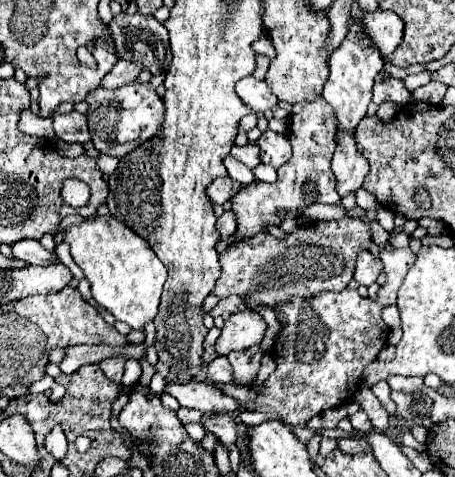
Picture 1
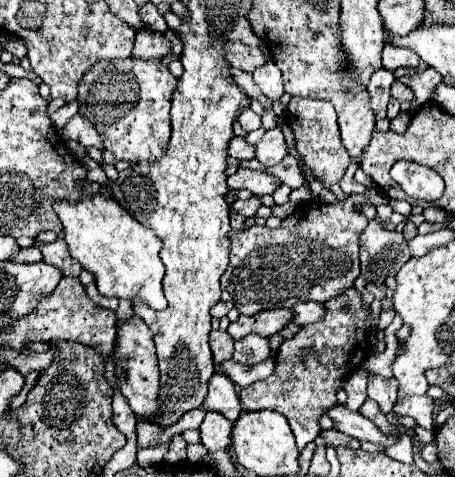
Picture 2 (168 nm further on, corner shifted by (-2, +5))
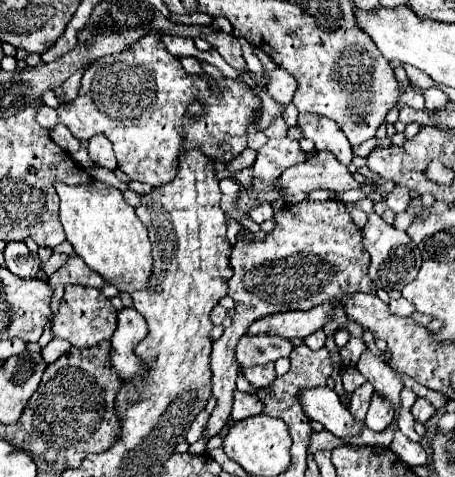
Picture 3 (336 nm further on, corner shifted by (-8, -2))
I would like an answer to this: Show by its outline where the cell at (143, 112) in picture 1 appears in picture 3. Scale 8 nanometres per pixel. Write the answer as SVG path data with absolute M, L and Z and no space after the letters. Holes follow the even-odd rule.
M144 35L130 49L94 61L92 67L88 67L82 75L78 97L72 103L60 105L56 109L58 123L66 125L78 141L88 141L96 133L104 133L114 145L118 167L130 179L150 183L154 187L170 183L176 177L182 151L200 149L204 151L204 155L216 161L222 161L222 163L232 161L236 155L240 155L248 147L246 129L250 123L254 123L258 111L260 111L260 101L256 95L252 95L252 89L246 83L242 83L240 79L226 79L226 77L218 81L212 77L200 79L198 75L188 75L182 69L180 59L174 57L164 47L164 43L160 41L160 35ZM212 85L220 89L220 95L212 95ZM194 101L200 101L204 105L203 114L197 119L188 115L188 105ZM220 141L228 141L232 145L232 151L230 153L220 151L218 147Z

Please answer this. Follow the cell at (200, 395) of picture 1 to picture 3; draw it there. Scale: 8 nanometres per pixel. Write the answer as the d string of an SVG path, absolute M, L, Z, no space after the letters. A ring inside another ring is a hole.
M240 393L234 395L234 407L232 407L232 419L242 421L246 417L254 417L262 413L262 403L256 393Z

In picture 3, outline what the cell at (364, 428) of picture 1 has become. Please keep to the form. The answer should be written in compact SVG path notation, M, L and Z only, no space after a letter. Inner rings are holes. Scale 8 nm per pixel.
M374 395L364 421L366 427L370 427L372 431L384 431L392 421L394 421L392 403L388 403L388 399L380 399L380 395Z

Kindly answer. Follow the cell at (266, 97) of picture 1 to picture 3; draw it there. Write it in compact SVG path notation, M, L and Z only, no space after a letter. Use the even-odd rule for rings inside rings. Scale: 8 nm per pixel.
M276 67L272 73L270 73L270 83L268 83L268 93L272 95L272 99L280 105L288 105L292 101L292 95L296 91L298 83L296 79L284 71L282 67Z

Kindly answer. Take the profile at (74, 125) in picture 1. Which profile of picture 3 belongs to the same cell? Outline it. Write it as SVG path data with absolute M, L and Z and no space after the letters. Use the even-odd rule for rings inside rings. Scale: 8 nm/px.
M94 135L88 141L88 153L90 153L90 159L96 165L106 167L110 171L116 169L116 157L114 157L114 151L112 151L112 143L108 141L106 135Z

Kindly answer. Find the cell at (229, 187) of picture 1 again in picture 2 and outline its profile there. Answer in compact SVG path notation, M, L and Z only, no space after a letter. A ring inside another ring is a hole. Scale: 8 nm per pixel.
M238 168L236 174L228 178L228 188L232 190L250 190L254 196L264 196L272 194L278 188L280 180L264 170L248 170L248 168Z

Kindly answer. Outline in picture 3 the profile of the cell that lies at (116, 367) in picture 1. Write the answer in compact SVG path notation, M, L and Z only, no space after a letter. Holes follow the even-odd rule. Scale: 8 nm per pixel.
M68 285L60 303L60 311L54 317L52 331L56 337L70 341L74 347L92 347L100 341L112 337L116 329L116 309L112 307L110 299L102 295L100 289L82 287L82 285Z

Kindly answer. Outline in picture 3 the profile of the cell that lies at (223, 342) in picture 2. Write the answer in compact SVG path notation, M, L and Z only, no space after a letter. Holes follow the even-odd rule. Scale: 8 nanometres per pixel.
M302 201L298 205L286 205L280 211L276 211L276 227L272 233L266 235L262 241L236 241L230 257L230 265L234 269L234 275L228 283L228 295L236 301L236 315L232 317L232 325L224 329L222 337L214 341L212 355L210 355L210 367L212 367L212 395L216 397L216 407L210 413L210 419L204 427L202 437L210 439L220 433L220 429L226 425L230 411L232 411L232 401L234 401L234 391L236 391L236 375L238 375L238 363L234 355L234 347L238 339L248 331L250 323L272 313L280 311L306 311L316 305L324 305L330 301L340 301L348 293L364 291L364 293L374 293L376 285L368 277L368 263L370 255L362 247L362 231L352 223L346 207L342 201Z

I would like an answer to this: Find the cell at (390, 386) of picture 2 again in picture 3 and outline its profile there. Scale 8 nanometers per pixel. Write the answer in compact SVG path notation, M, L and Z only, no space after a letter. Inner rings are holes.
M366 349L360 355L356 369L374 385L376 393L380 393L384 399L388 399L394 407L398 407L400 391L402 391L404 383L386 361L382 361L378 355L374 355L372 351Z

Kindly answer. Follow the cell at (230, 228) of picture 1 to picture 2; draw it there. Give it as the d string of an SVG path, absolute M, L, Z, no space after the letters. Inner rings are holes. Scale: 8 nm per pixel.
M252 196L250 200L236 200L236 202L230 206L230 210L236 212L236 214L242 214L242 216L246 216L246 218L250 218L250 216L256 214L256 210L258 210L260 206L262 206L262 202L260 202L256 196Z

